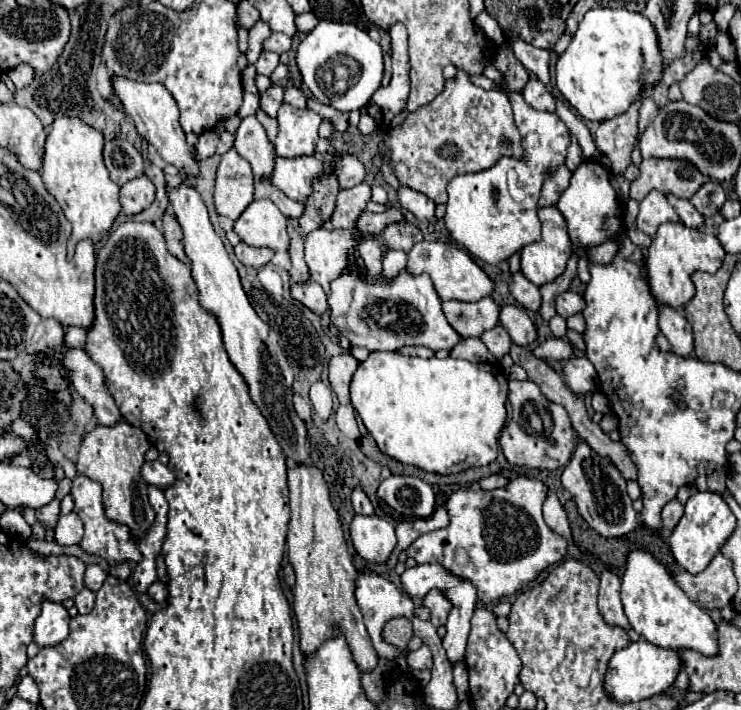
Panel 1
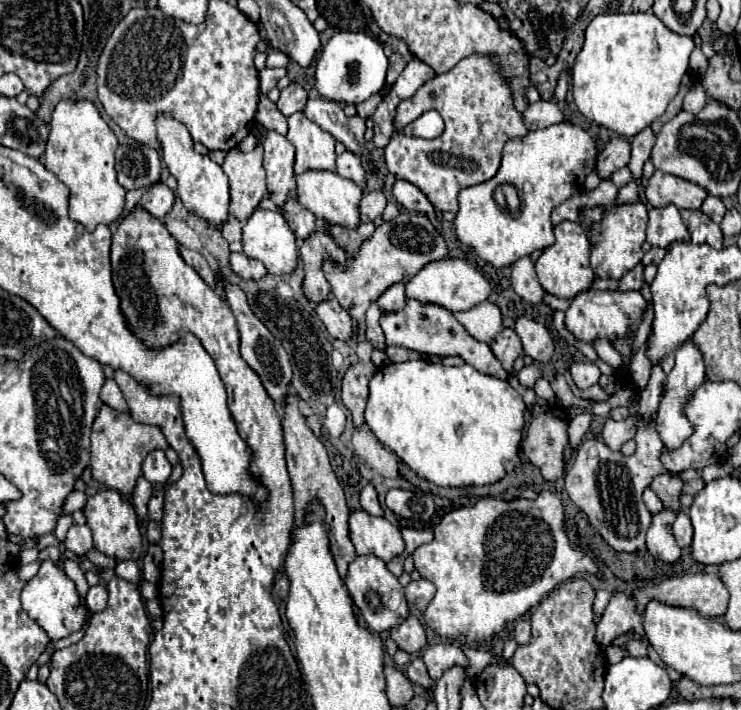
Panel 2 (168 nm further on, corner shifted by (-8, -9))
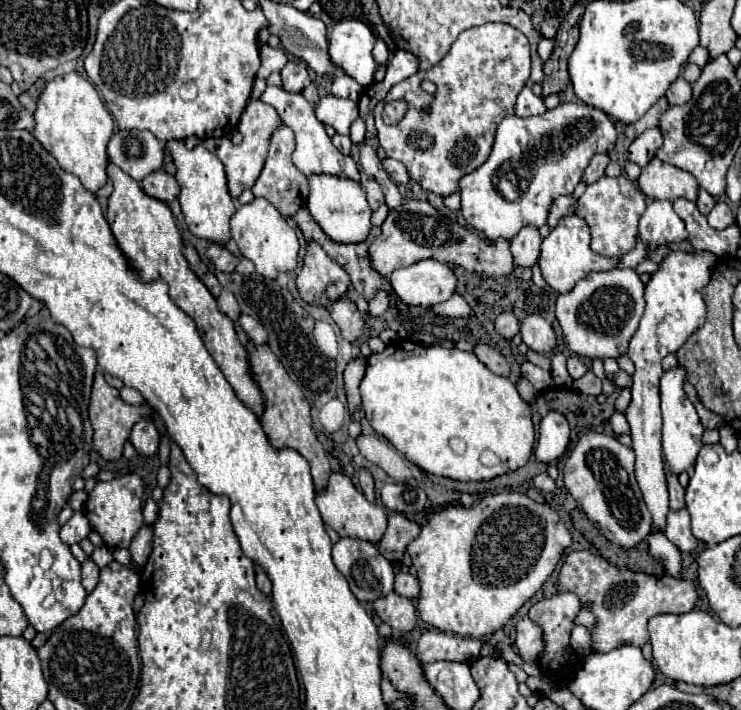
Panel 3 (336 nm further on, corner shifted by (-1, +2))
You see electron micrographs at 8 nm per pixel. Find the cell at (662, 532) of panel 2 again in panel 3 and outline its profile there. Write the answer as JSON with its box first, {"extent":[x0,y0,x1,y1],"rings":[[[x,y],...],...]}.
{"extent":[649,531,681,577],"rings":[[[651,531],[649,553],[665,565],[665,571],[671,577],[681,577],[681,551],[661,531]]]}

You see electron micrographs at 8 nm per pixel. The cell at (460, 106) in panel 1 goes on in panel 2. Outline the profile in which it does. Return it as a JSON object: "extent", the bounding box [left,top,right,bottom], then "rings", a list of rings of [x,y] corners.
{"extent":[386,56,528,212],"rings":[[[468,56],[450,72],[428,80],[412,100],[400,104],[396,126],[406,126],[432,108],[444,118],[446,130],[434,140],[410,138],[396,132],[386,146],[386,168],[396,178],[420,188],[434,208],[458,212],[458,192],[490,180],[500,168],[504,144],[512,138],[524,138],[528,130],[522,122],[522,114],[512,104],[510,90],[488,56]]]}

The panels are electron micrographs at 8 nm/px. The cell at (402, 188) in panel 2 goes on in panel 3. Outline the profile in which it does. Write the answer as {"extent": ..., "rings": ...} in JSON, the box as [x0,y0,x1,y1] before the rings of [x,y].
{"extent":[381,157,409,183],"rings":[[[385,157],[383,161],[381,161],[381,165],[383,165],[383,169],[387,171],[387,175],[395,181],[395,183],[407,183],[409,181],[409,175],[407,175],[407,169],[405,169],[405,165],[401,163],[401,161],[397,161],[397,159],[389,159],[389,157]]]}

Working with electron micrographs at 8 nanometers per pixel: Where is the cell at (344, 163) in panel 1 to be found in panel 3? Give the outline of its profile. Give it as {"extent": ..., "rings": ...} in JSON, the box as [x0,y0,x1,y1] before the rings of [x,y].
{"extent":[331,133,353,155],"rings":[[[335,133],[331,139],[333,139],[333,145],[335,145],[341,153],[345,153],[345,155],[349,155],[349,153],[351,153],[353,143],[351,143],[351,139],[349,139],[347,135],[339,135],[339,133]]]}

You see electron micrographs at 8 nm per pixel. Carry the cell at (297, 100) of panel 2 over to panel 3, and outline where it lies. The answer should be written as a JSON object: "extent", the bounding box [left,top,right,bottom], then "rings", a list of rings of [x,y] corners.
{"extent":[281,61,311,93],"rings":[[[289,61],[281,69],[281,77],[283,77],[283,89],[289,93],[301,93],[303,87],[311,83],[307,73],[307,63],[303,61]]]}

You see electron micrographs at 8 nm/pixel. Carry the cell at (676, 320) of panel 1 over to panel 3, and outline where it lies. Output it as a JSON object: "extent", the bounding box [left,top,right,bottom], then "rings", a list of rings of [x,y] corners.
{"extent":[661,367,703,475],"rings":[[[675,367],[661,377],[661,413],[663,413],[663,459],[669,469],[669,473],[679,475],[687,471],[693,463],[695,457],[701,449],[701,435],[703,435],[703,425],[699,421],[699,415],[693,407],[693,403],[687,399],[683,391],[683,381],[685,381],[685,369]]]}

